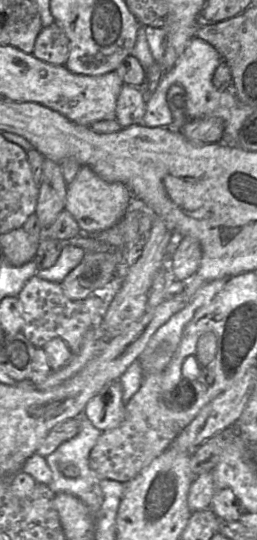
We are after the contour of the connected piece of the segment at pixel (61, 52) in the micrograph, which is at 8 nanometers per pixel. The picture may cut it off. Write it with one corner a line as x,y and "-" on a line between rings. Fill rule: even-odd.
54,22
39,32
33,56
52,65
65,65
69,55
69,40
63,30

